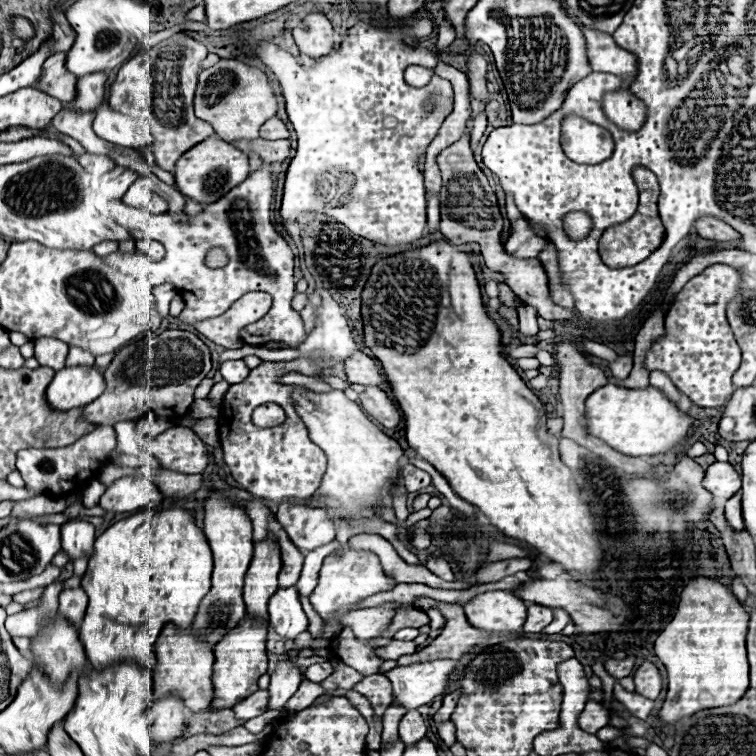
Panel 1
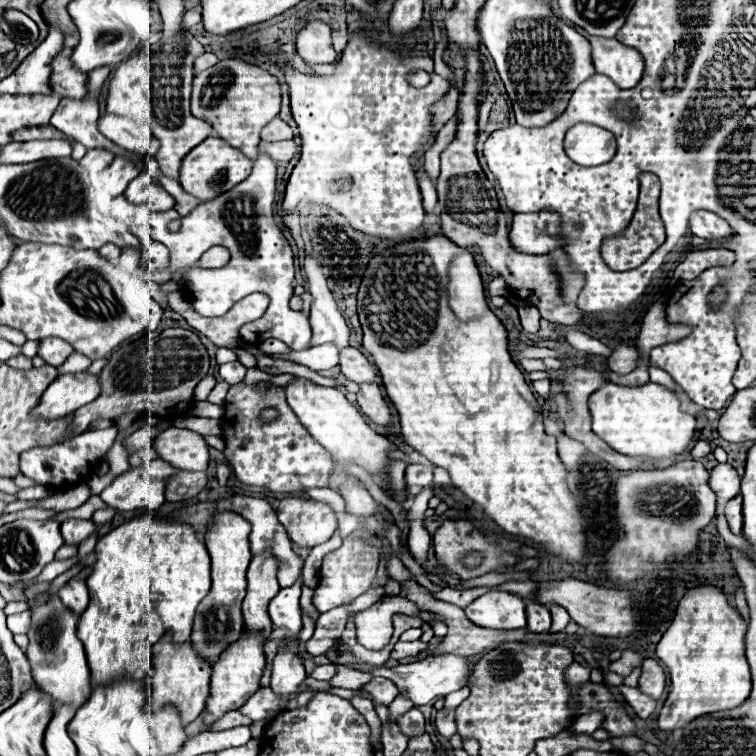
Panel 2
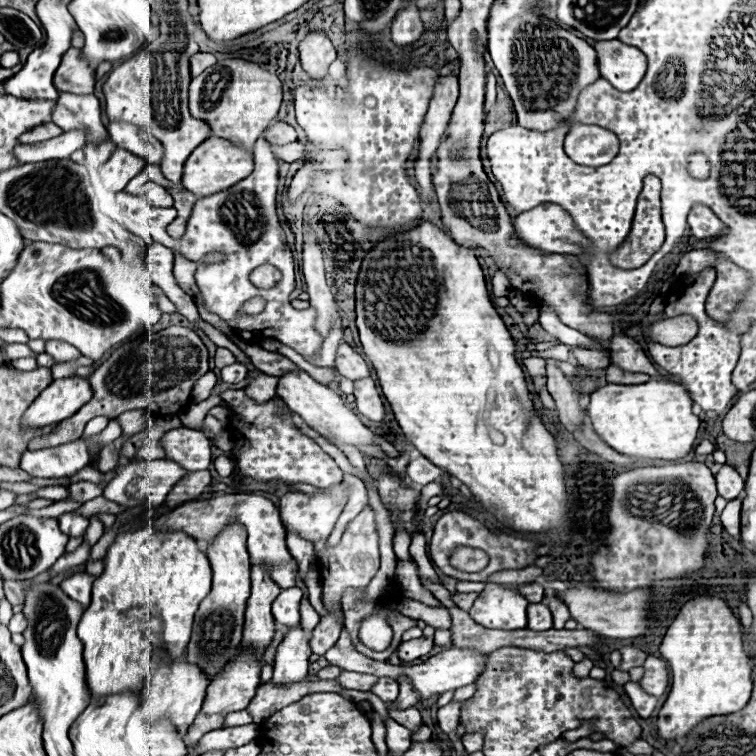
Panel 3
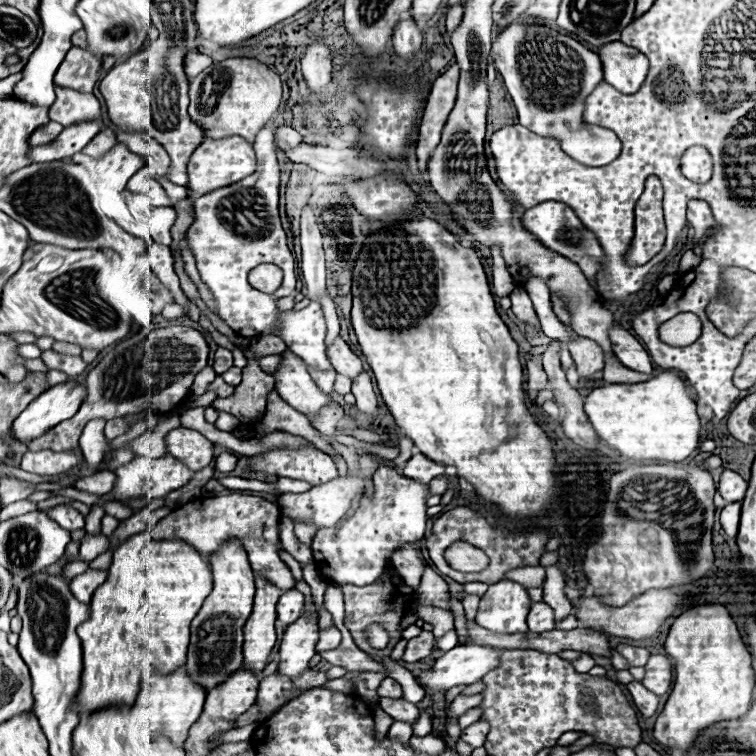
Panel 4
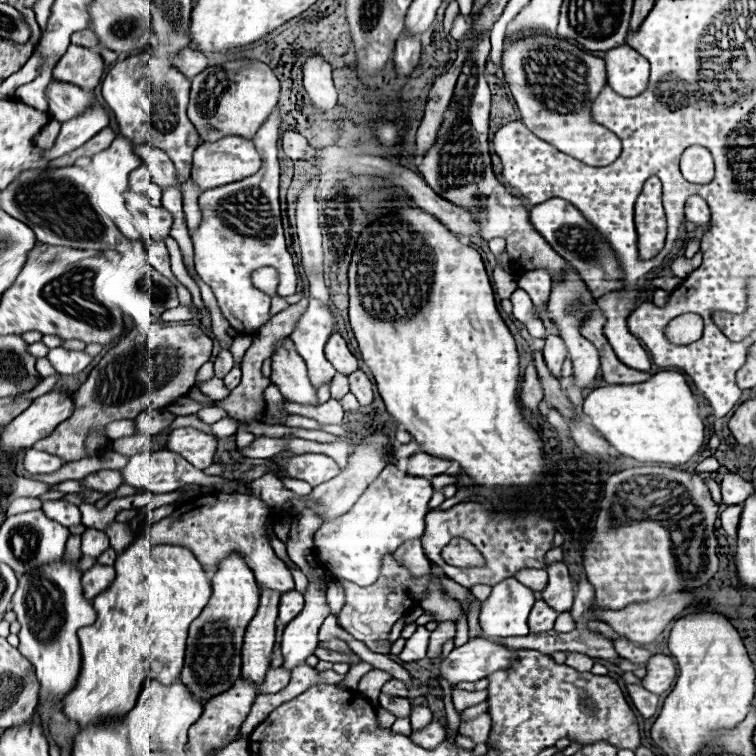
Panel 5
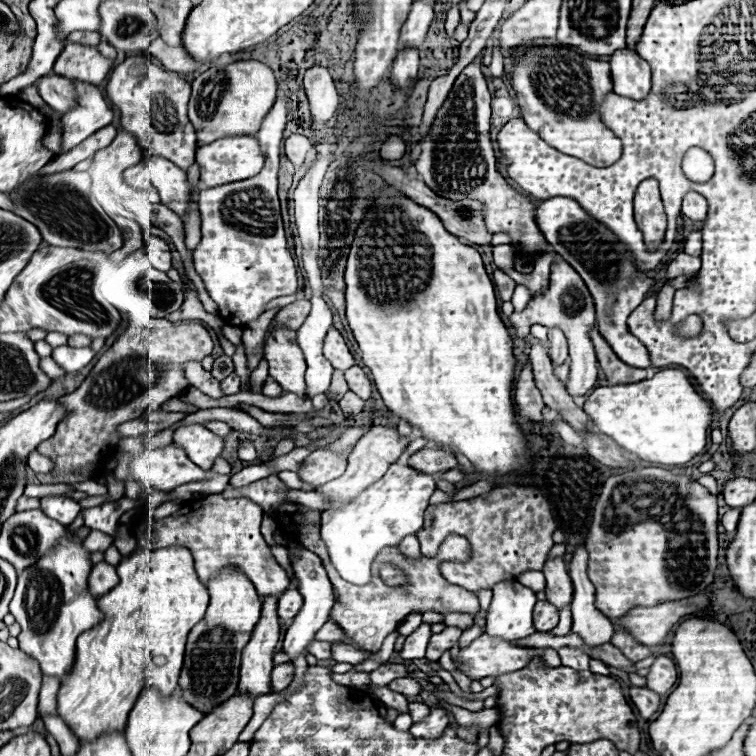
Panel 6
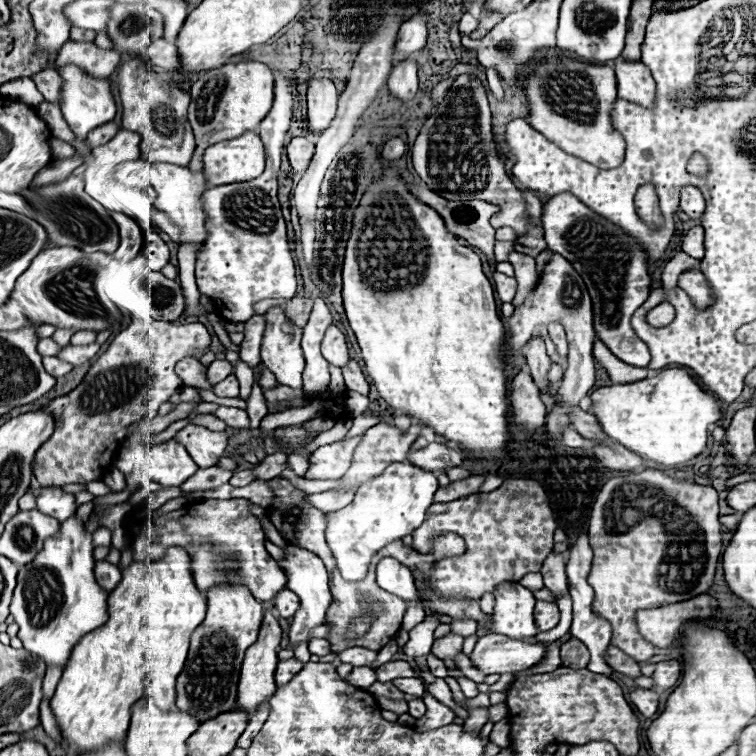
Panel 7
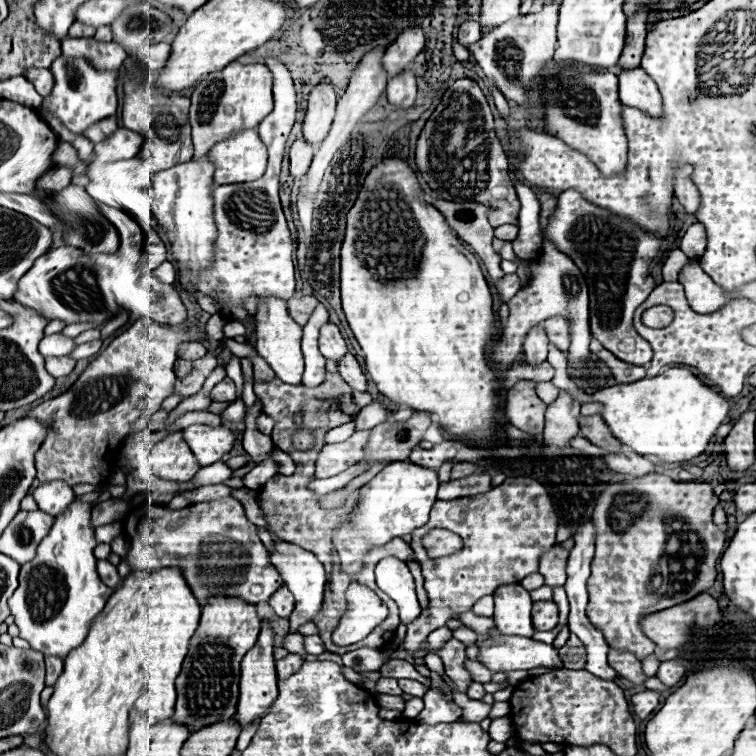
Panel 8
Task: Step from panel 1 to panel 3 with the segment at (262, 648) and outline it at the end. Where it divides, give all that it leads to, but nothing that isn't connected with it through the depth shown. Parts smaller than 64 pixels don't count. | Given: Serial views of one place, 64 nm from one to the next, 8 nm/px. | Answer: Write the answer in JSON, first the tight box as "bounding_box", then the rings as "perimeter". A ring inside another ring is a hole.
{"bounding_box":[184,652,262,752],"perimeter":[[[240,652],[232,664],[228,666],[228,672],[220,672],[208,686],[208,694],[206,694],[206,700],[204,700],[204,708],[200,710],[200,716],[194,720],[192,728],[188,728],[188,734],[184,736],[184,744],[186,748],[192,752],[196,748],[196,744],[200,742],[200,738],[212,730],[218,730],[218,728],[224,728],[224,720],[230,712],[240,712],[240,710],[246,710],[248,704],[252,702],[258,686],[260,686],[260,668],[262,664],[254,658],[254,656],[248,656],[244,652]]]}

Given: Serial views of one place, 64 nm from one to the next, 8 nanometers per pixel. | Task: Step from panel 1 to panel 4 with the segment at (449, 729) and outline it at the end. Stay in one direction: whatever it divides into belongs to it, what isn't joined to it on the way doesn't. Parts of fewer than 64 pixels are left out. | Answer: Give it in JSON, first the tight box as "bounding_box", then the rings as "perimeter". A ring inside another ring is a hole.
{"bounding_box":[450,694,482,718],"perimeter":[[[458,694],[456,698],[454,698],[454,702],[450,704],[450,714],[454,716],[454,718],[460,718],[468,708],[474,708],[474,706],[478,706],[482,702],[482,694],[472,694],[472,696],[462,696],[462,694]]]}

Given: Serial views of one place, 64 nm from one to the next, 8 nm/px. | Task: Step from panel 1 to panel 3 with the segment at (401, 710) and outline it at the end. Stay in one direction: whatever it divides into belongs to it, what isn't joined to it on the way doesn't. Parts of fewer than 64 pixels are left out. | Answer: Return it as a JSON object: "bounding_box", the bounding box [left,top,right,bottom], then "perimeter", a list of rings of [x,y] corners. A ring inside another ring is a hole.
{"bounding_box":[396,676,420,708],"perimeter":[[[400,676],[398,678],[398,684],[400,684],[400,696],[396,698],[396,704],[402,706],[402,708],[410,708],[410,706],[416,706],[420,702],[420,694],[414,690],[410,678],[406,676]]]}

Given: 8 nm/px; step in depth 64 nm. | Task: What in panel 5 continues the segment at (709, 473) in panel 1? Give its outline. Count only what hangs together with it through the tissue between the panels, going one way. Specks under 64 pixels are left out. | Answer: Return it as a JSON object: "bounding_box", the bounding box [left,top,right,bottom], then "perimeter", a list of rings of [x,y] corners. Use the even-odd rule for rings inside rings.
{"bounding_box":[722,474,754,506],"perimeter":[[[726,474],[722,480],[722,502],[726,506],[736,506],[742,504],[744,500],[748,500],[754,494],[754,486],[752,482],[746,482],[742,476],[738,474]]]}

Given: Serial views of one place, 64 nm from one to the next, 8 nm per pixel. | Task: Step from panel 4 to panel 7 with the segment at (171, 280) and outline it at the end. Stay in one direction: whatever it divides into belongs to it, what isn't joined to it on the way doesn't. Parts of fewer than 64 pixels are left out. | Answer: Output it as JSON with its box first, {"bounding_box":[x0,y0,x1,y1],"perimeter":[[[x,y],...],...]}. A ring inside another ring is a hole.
{"bounding_box":[142,230,170,270],"perimeter":[[[146,230],[146,234],[144,234],[142,254],[146,256],[146,264],[152,270],[162,270],[170,260],[170,252],[168,252],[166,242],[152,230]]]}

